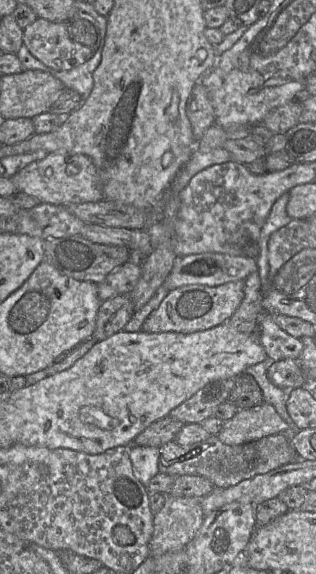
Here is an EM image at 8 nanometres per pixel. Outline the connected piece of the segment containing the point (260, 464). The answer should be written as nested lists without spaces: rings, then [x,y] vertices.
[[[284,434],[269,435],[241,445],[226,445],[217,436],[188,446],[170,441],[159,448],[159,472],[175,477],[181,475],[202,476],[212,482],[215,488],[227,488],[268,473],[283,465],[296,462],[297,453],[291,441]]]

